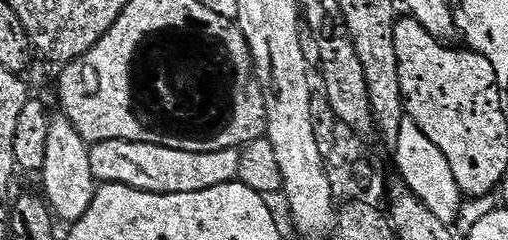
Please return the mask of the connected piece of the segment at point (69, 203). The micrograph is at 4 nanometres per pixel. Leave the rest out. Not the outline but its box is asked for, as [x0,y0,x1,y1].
[41,116,97,223]

